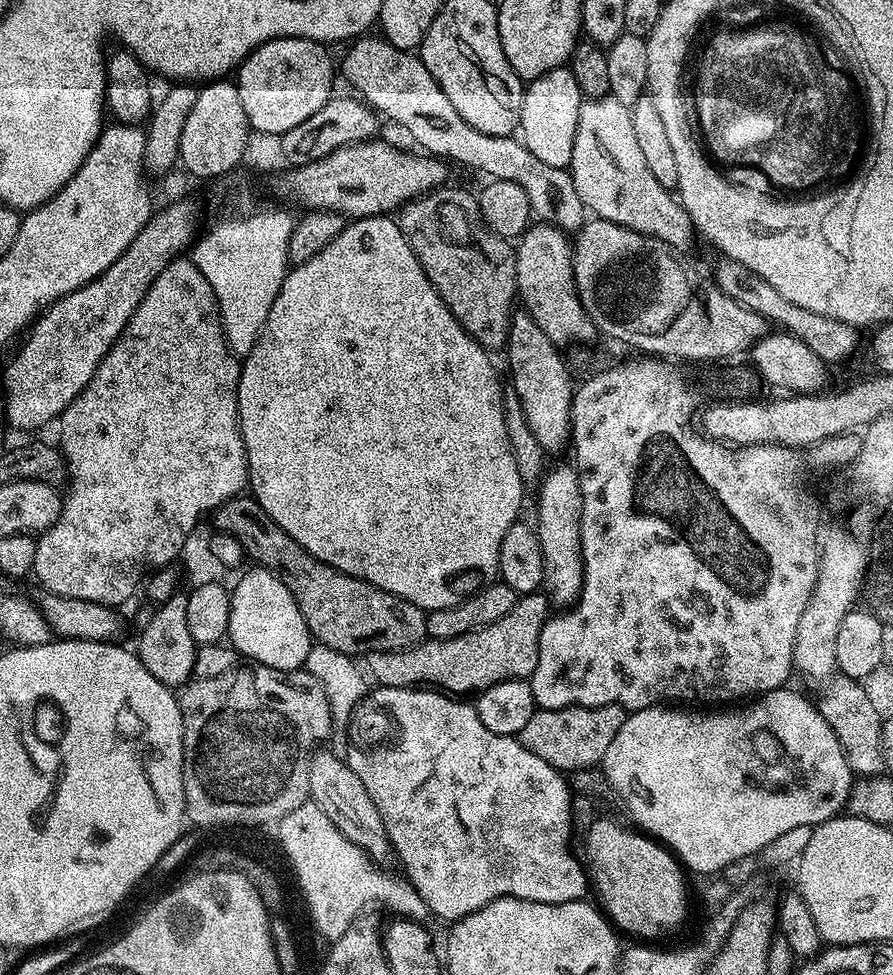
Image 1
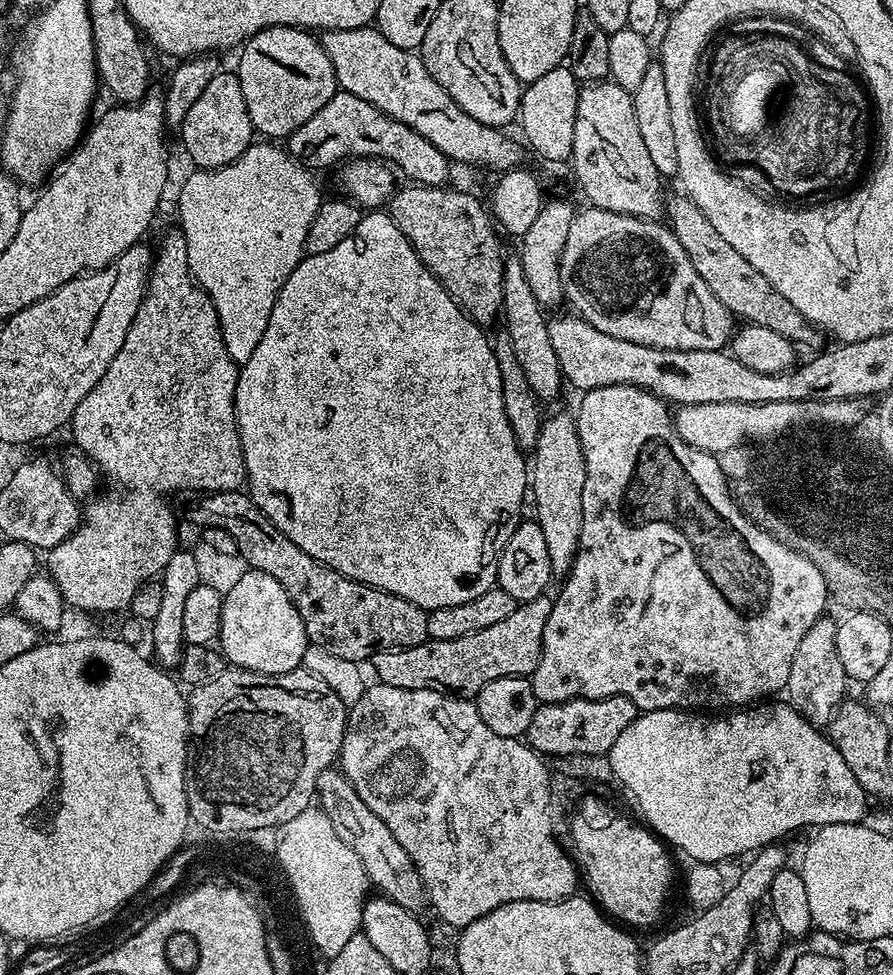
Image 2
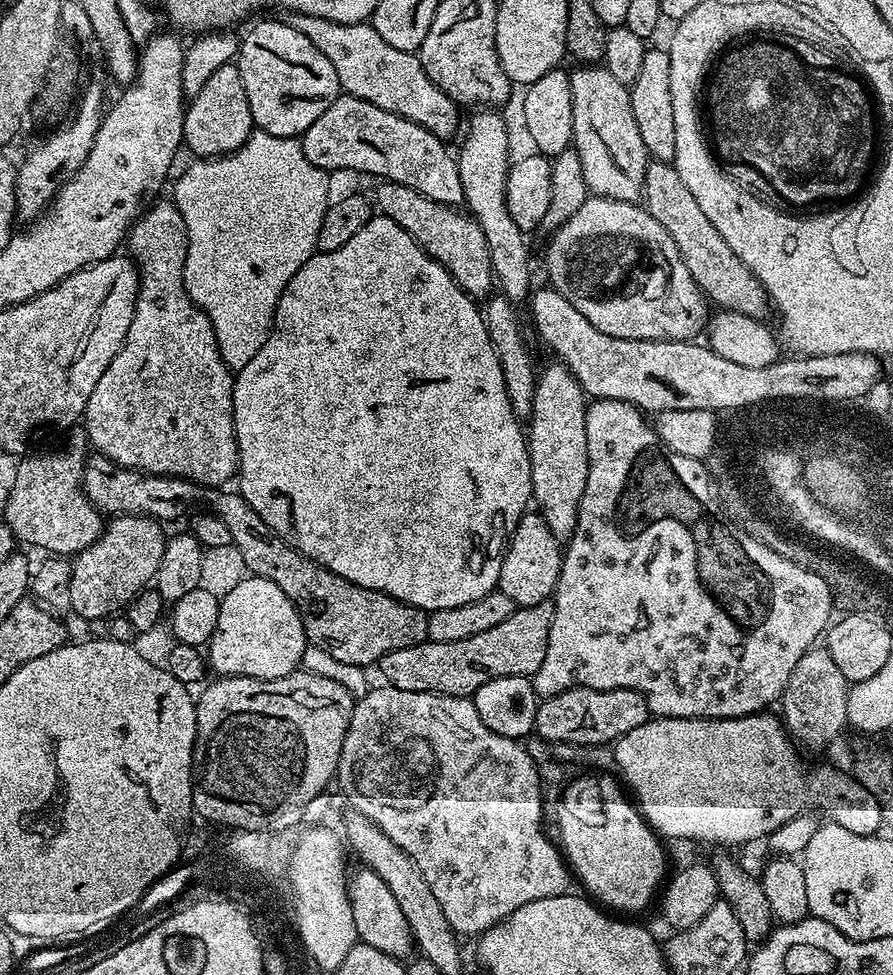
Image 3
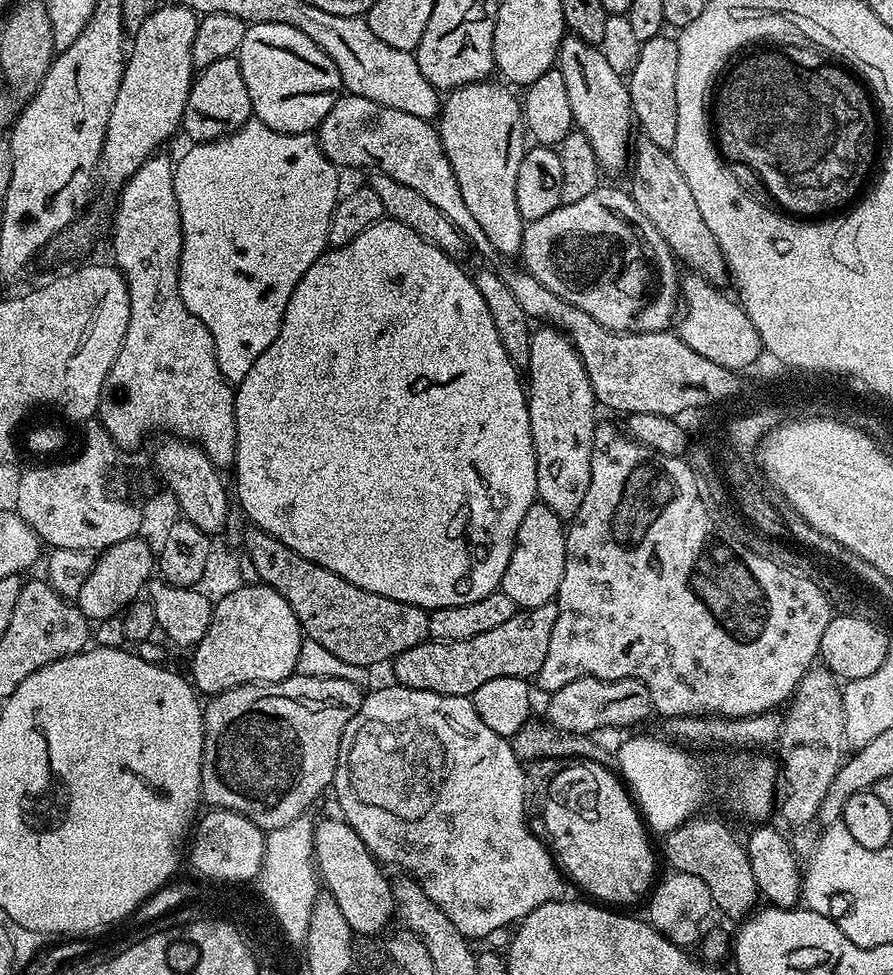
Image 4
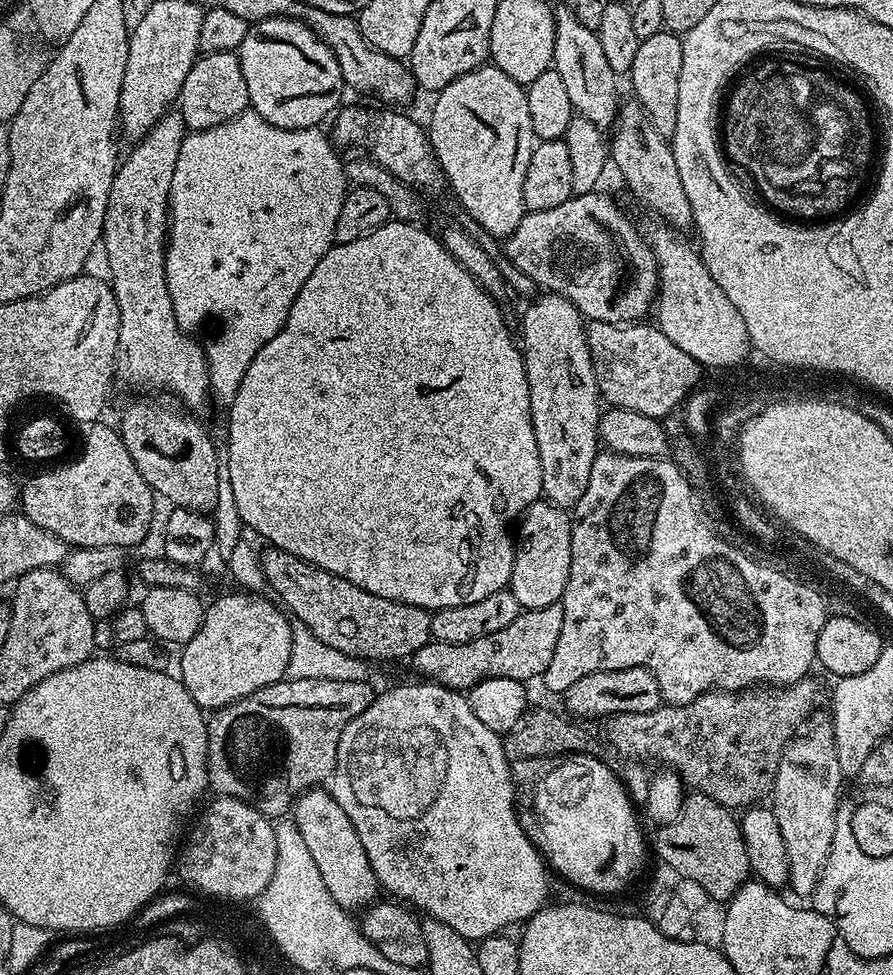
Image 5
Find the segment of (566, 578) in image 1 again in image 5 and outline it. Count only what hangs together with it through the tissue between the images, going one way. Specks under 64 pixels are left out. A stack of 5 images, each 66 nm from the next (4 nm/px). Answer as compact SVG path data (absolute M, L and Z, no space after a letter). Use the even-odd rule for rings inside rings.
M545 291L540 295L531 301L533 304L524 312L524 340L522 336L524 369L530 390L530 418L534 438L538 442L538 458L542 462L543 495L560 508L571 510L576 507L582 494L586 494L586 482L590 482L590 466L594 466L598 451L602 397L592 369L592 351L588 345L585 317L557 292Z

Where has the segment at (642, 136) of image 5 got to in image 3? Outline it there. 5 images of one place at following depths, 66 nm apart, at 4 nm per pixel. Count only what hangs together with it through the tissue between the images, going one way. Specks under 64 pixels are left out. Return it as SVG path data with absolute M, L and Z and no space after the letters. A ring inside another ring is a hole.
M668 162L649 163L644 175L642 204L649 214L662 222L662 226L666 226L666 234L674 238L674 246L678 246L678 254L682 262L686 262L686 270L690 270L690 278L694 278L700 291L717 309L746 314L755 320L767 317L767 312L770 312L768 291L748 271L742 258L726 246L726 238L714 230L710 218L706 218L702 206L698 206L698 198L690 194L676 167Z

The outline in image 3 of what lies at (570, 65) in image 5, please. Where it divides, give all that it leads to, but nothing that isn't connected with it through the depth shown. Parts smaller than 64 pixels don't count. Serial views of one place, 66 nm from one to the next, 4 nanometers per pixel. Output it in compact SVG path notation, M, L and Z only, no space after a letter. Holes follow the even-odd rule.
M576 66L573 69L570 72L574 106L572 144L582 158L582 174L589 193L611 200L639 201L644 194L644 175L650 157L634 118L629 85L618 82L618 78L603 66Z

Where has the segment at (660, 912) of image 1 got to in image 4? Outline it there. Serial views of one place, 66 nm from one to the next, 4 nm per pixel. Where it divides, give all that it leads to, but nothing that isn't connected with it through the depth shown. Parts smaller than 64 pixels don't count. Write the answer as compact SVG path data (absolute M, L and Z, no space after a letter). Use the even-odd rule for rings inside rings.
M572 762L564 768L552 781L548 784L548 801L544 804L544 828L548 831L546 835L547 843L550 845L550 851L559 867L562 869L563 875L569 881L573 880L584 893L593 901L603 902L608 906L624 906L620 904L636 904L640 899L642 901L652 892L656 876L656 856L652 853L652 844L648 841L650 837L649 829L646 827L637 805L634 803L633 797L630 795L629 789L626 787L623 779L613 769L603 768L600 764L589 764L587 762Z

